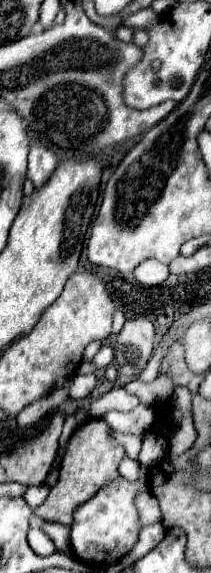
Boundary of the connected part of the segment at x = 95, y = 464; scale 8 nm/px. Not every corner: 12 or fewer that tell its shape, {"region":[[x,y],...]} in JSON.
{"region":[[102,419],[72,435],[60,481],[36,515],[71,526],[92,487],[120,477],[126,451]]}

